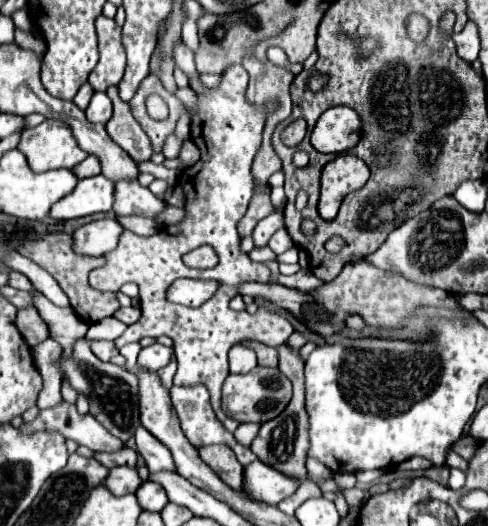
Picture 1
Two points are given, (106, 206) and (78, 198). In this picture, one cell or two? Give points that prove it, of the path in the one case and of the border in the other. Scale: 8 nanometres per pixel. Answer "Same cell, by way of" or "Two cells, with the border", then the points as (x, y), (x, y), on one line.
Same cell, by way of (92, 206)

